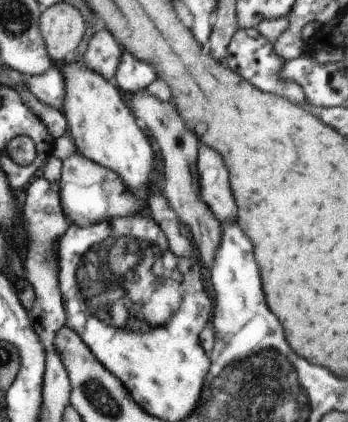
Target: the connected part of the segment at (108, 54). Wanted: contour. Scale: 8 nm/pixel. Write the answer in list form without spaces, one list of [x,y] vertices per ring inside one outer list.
[[[105,29],[97,31],[85,47],[82,62],[89,71],[95,71],[104,76],[105,79],[114,79],[115,69],[117,69],[117,59],[119,59],[119,45],[113,39],[111,33]]]

